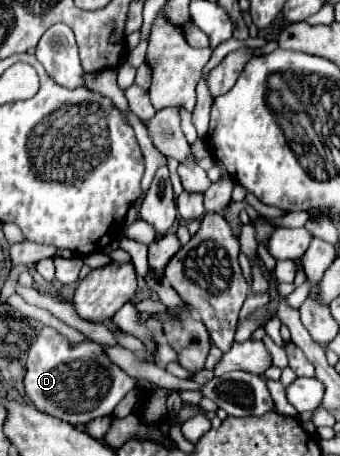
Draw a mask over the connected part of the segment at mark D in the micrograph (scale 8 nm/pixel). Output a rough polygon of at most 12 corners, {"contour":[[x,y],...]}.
{"contour":[[46,326],[24,392],[72,426],[108,416],[136,380],[94,342]]}

